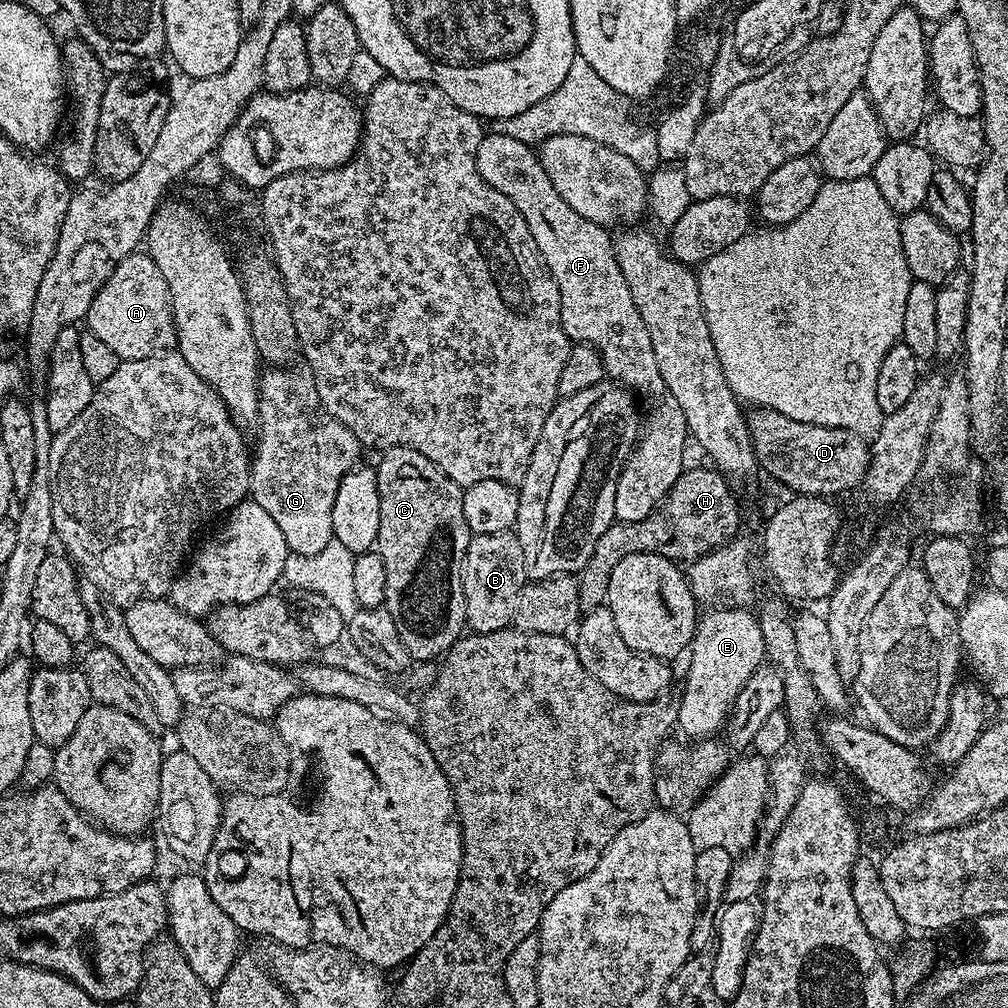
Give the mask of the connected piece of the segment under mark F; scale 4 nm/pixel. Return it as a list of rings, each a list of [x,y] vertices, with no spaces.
[[[489,131],[480,139],[476,165],[478,174],[482,174],[482,178],[486,178],[490,186],[494,186],[494,190],[506,194],[506,198],[510,198],[510,202],[518,206],[518,214],[522,214],[532,235],[532,241],[536,243],[540,257],[543,258],[544,265],[548,267],[548,273],[556,279],[557,288],[560,291],[560,321],[569,341],[591,344],[602,358],[605,373],[615,383],[629,390],[635,390],[637,393],[638,391],[645,392],[652,399],[648,416],[646,412],[646,423],[642,428],[643,435],[637,439],[635,448],[624,461],[624,468],[620,472],[614,490],[616,520],[638,522],[660,505],[660,501],[666,498],[674,482],[678,482],[678,478],[686,471],[684,443],[689,443],[690,435],[681,406],[678,406],[678,402],[668,392],[666,382],[662,380],[662,375],[658,372],[650,335],[647,334],[646,325],[638,314],[630,289],[622,276],[622,270],[619,269],[618,258],[615,257],[613,237],[609,229],[582,218],[582,214],[574,214],[574,210],[566,206],[562,194],[558,194],[558,190],[554,190],[554,185],[550,183],[550,178],[546,178],[546,170],[542,170],[542,162],[534,151],[533,145],[523,144],[516,138],[508,138],[504,134]]]

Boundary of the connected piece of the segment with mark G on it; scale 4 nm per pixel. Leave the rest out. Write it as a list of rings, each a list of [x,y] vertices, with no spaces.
[[[303,362],[286,368],[269,367],[267,371],[261,375],[260,418],[258,421],[258,429],[259,428],[260,442],[257,444],[256,448],[254,446],[254,455],[250,460],[251,499],[256,500],[258,506],[262,506],[262,510],[266,510],[266,514],[270,514],[270,518],[274,518],[274,522],[278,522],[278,530],[282,530],[282,538],[286,538],[286,546],[288,547],[289,553],[297,552],[302,555],[318,554],[320,550],[325,549],[328,542],[334,539],[332,534],[334,494],[338,494],[338,486],[342,482],[344,475],[351,472],[353,468],[361,463],[360,452],[362,453],[362,446],[358,442],[358,438],[354,438],[354,434],[346,426],[342,426],[342,422],[338,422],[338,418],[334,418],[324,409],[322,402],[318,398],[318,390],[314,386],[314,374],[308,369],[308,365]]]

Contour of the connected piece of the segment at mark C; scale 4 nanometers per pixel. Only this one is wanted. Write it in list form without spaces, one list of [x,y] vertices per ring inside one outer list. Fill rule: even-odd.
[[[390,448],[381,456],[384,457],[380,464],[375,465],[380,521],[374,548],[380,553],[382,562],[386,562],[386,594],[383,607],[387,608],[390,618],[394,618],[394,626],[398,626],[398,634],[402,634],[402,642],[412,655],[413,661],[435,661],[461,639],[466,628],[464,559],[473,535],[470,526],[466,526],[466,510],[462,510],[464,494],[461,485],[455,484],[443,470],[434,466],[430,458],[418,454],[418,450]]]

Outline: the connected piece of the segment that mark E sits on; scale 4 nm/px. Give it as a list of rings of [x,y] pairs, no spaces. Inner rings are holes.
[[[720,606],[709,616],[699,617],[696,633],[692,636],[690,651],[687,653],[688,677],[684,680],[684,693],[680,696],[680,704],[676,708],[676,724],[688,736],[696,738],[712,738],[716,731],[725,727],[732,711],[732,703],[738,698],[740,691],[750,682],[750,674],[765,663],[762,630],[759,629],[757,617],[744,606]]]

